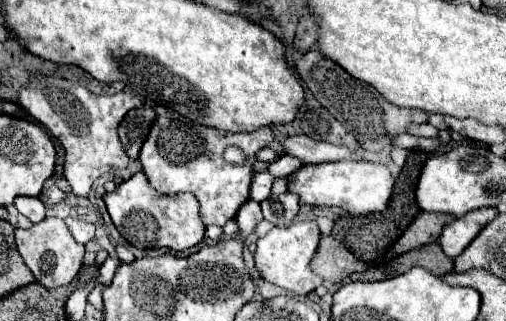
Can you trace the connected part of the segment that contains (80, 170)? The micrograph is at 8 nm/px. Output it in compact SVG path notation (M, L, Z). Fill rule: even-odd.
M40 77L20 93L18 103L66 149L64 177L76 195L88 197L98 177L126 169L128 155L118 139L118 125L130 109L142 105L138 95L124 91L116 95L94 95L78 83L60 77Z

